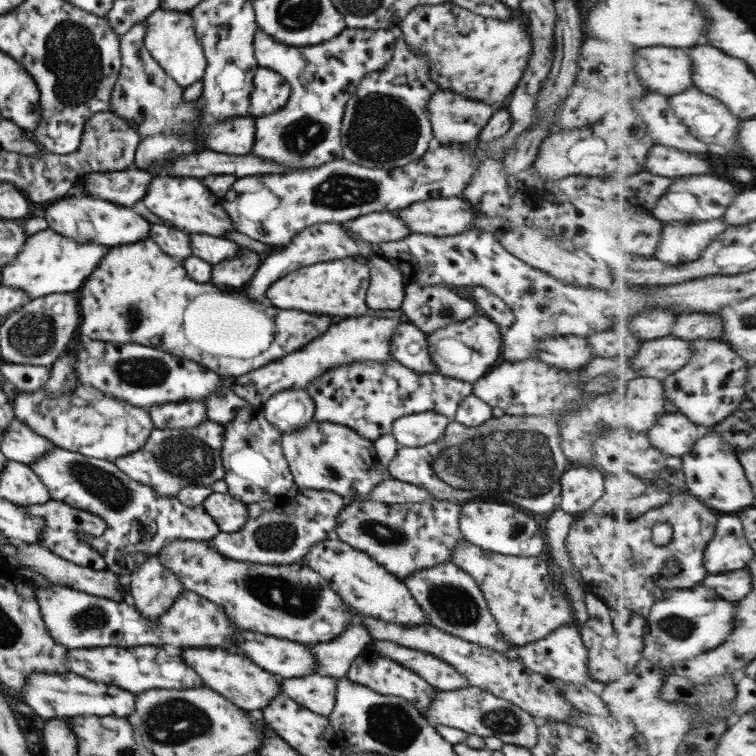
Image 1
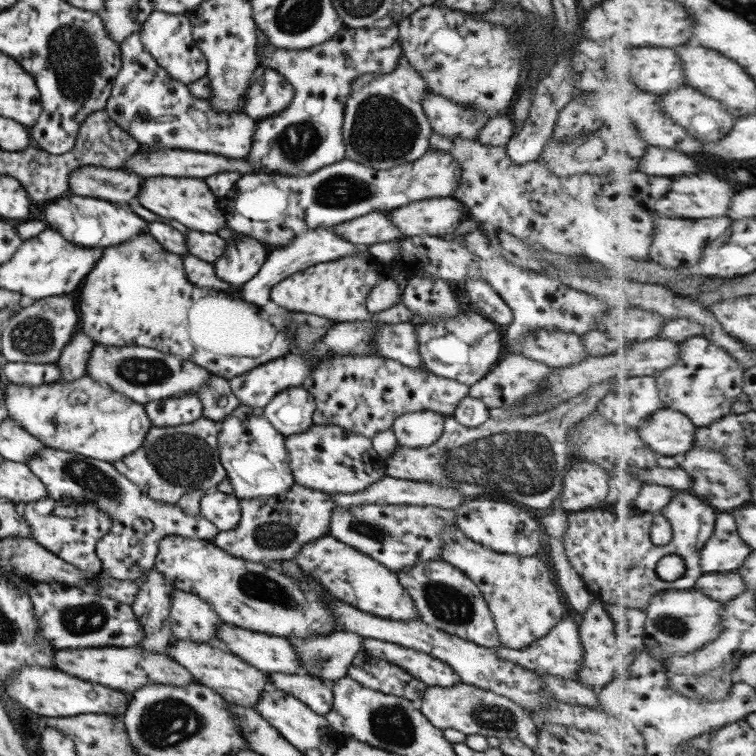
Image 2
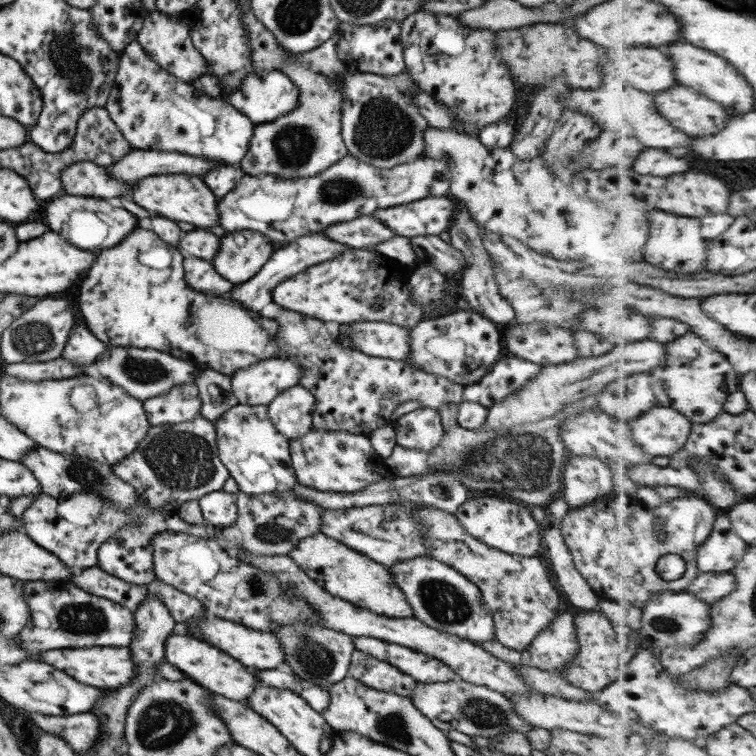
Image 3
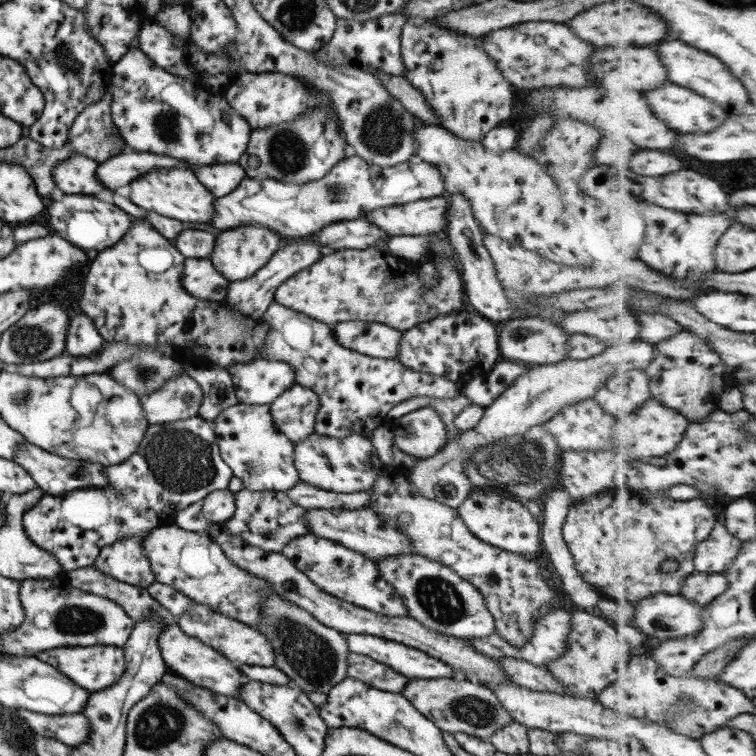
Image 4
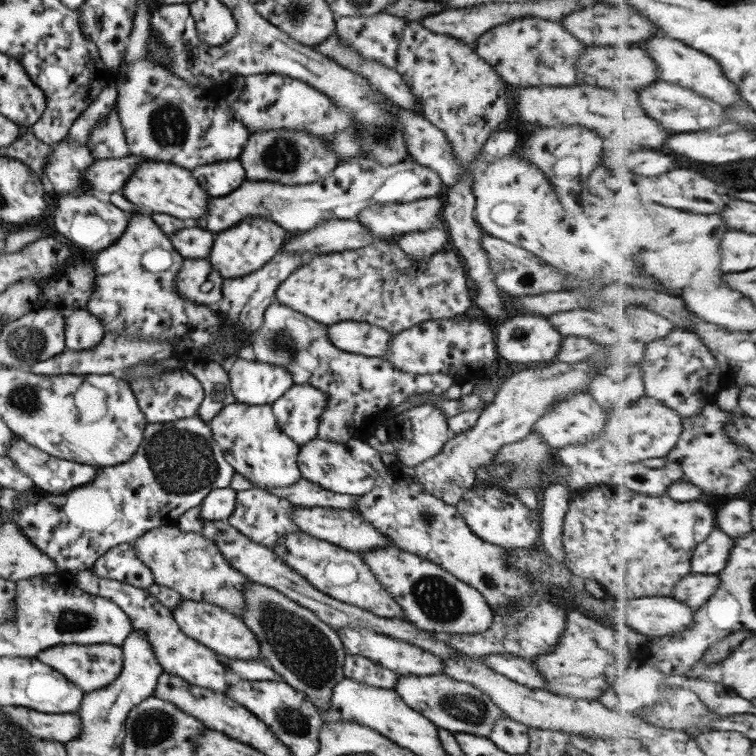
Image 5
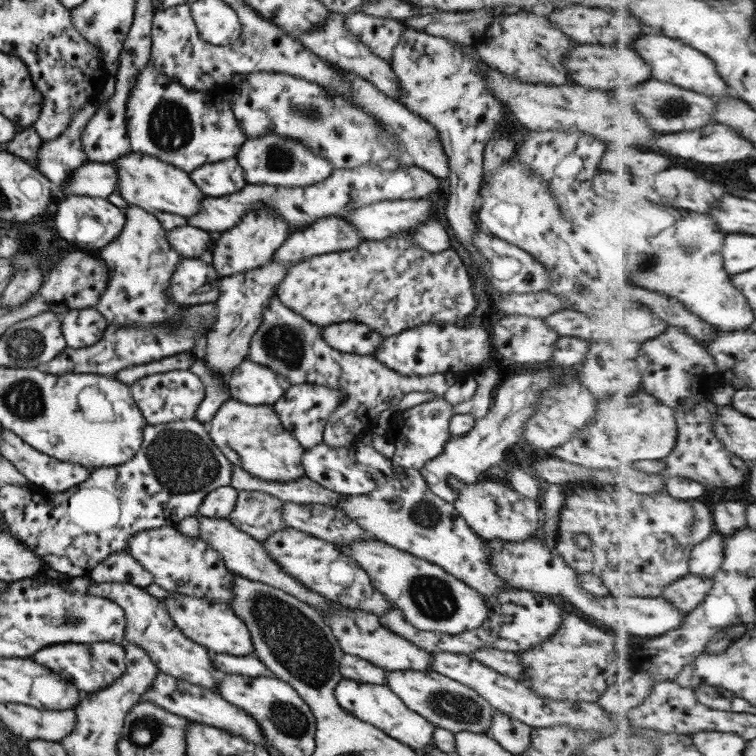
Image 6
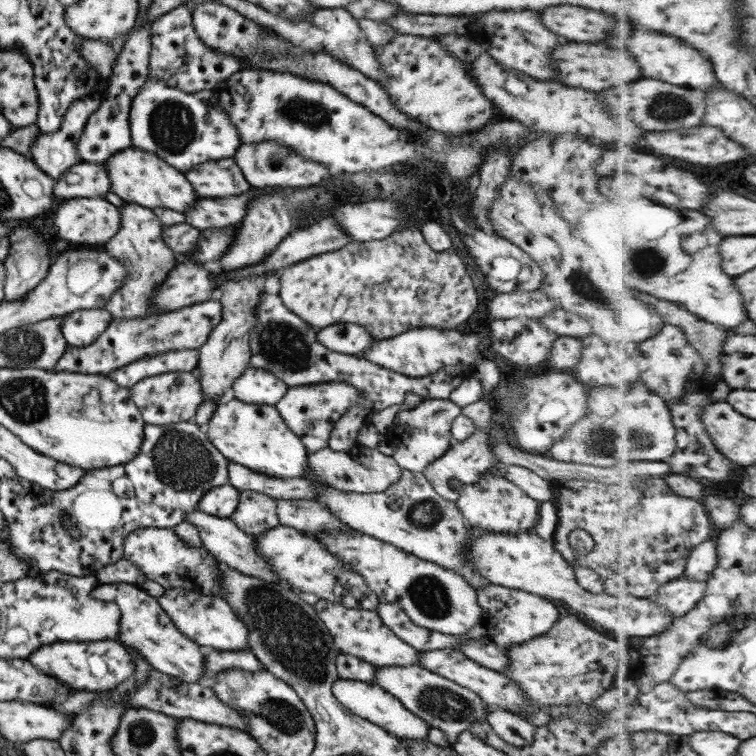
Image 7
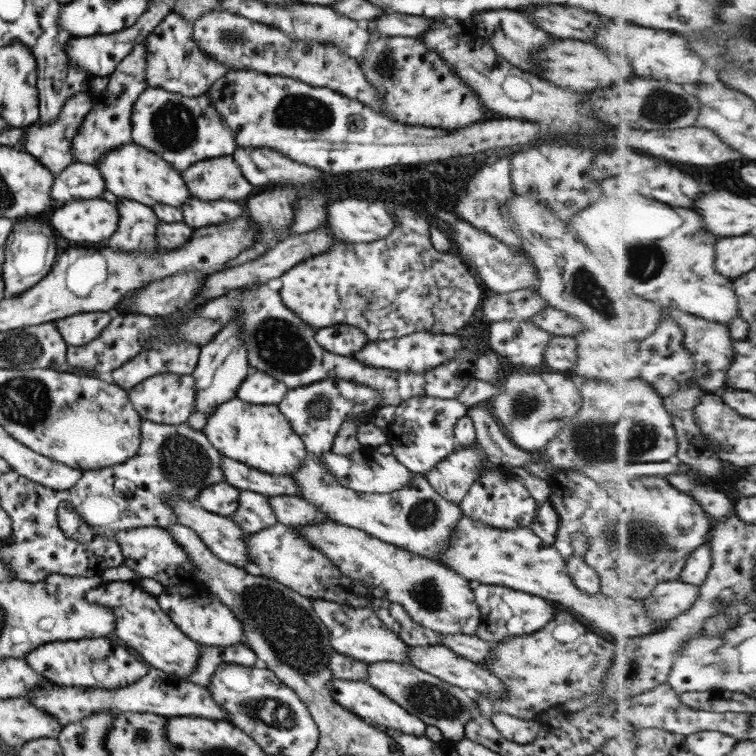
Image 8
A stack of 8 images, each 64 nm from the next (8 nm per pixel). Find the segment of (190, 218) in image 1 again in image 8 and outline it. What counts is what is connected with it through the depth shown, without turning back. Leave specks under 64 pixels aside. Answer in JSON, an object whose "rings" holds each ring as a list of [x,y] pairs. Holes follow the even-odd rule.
{"rings":[[[133,142],[109,150],[95,165],[103,177],[105,190],[118,198],[133,198],[135,202],[149,207],[166,204],[179,209],[189,200],[189,192],[180,172],[170,167],[159,155]]]}

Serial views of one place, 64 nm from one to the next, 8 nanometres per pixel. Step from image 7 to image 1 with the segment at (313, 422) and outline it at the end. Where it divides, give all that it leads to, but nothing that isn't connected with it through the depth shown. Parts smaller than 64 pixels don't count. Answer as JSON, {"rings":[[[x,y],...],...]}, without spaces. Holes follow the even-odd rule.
{"rings":[[[289,389],[271,395],[260,409],[263,418],[283,432],[309,423],[315,407],[304,389]]]}

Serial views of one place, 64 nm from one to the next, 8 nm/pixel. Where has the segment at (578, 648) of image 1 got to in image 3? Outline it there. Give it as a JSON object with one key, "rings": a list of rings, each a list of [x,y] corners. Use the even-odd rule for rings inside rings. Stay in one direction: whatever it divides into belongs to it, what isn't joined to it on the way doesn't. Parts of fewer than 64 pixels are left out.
{"rings":[[[558,612],[557,616],[549,622],[549,626],[545,626],[545,630],[541,630],[539,634],[528,644],[525,650],[511,650],[503,646],[499,641],[493,639],[489,642],[479,643],[487,653],[495,658],[513,664],[523,664],[523,666],[533,666],[539,670],[545,670],[557,673],[561,670],[569,660],[575,658],[577,654],[577,639],[575,639],[575,627],[573,626],[573,615],[564,612]]]}

